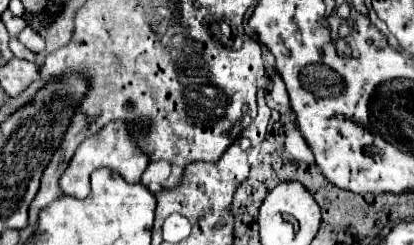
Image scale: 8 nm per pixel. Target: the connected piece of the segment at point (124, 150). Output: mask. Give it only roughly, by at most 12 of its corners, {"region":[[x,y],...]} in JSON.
{"region":[[112,121],[76,149],[60,177],[66,195],[90,193],[90,173],[112,167],[140,181],[150,163],[136,121]]}

